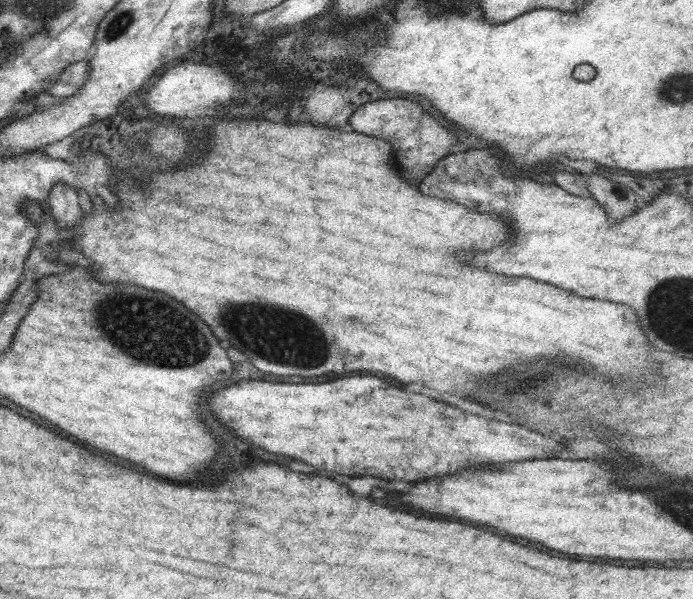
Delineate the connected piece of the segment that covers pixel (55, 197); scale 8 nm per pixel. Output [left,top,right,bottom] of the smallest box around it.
[47,184,81,228]

